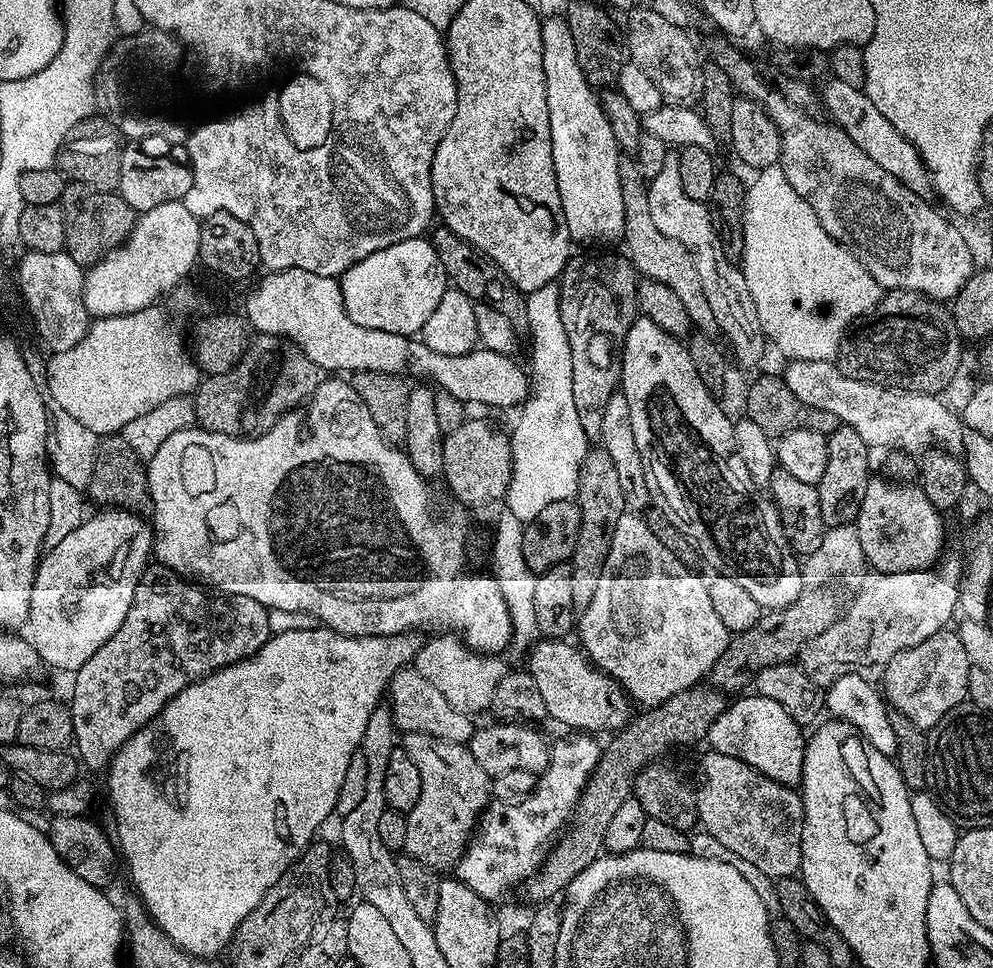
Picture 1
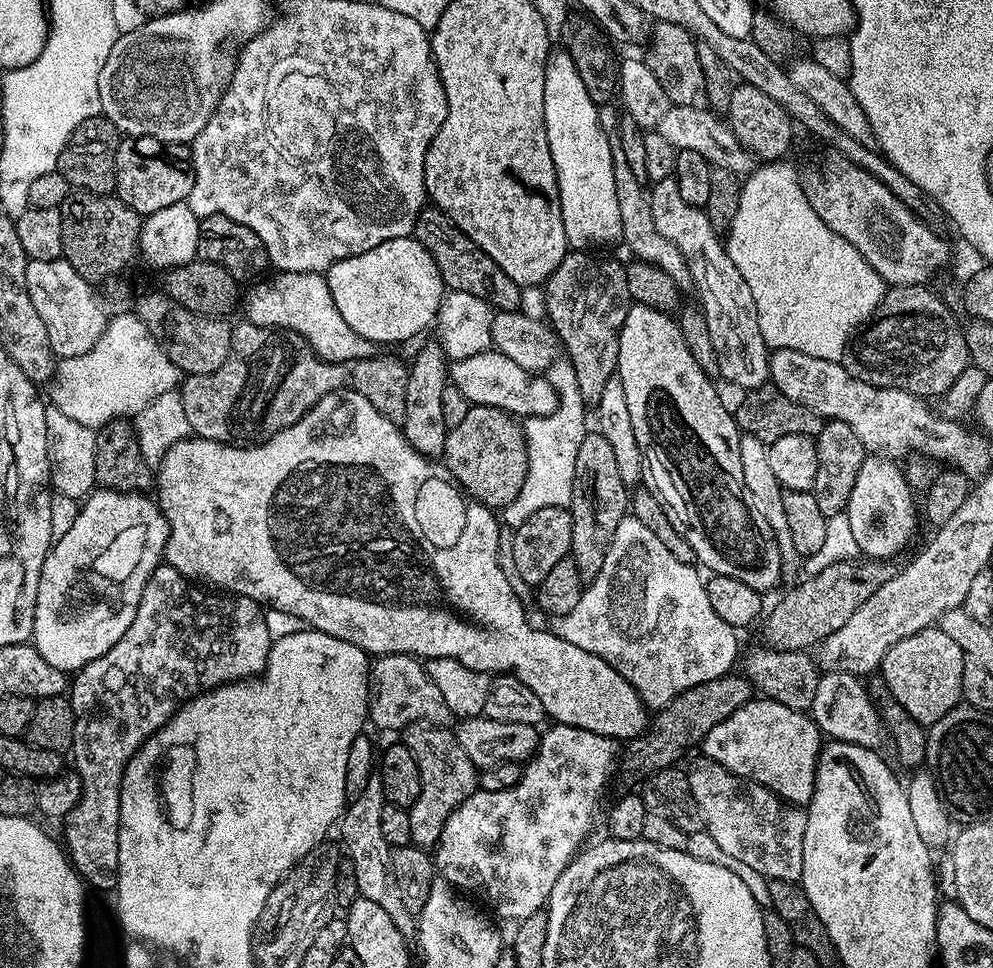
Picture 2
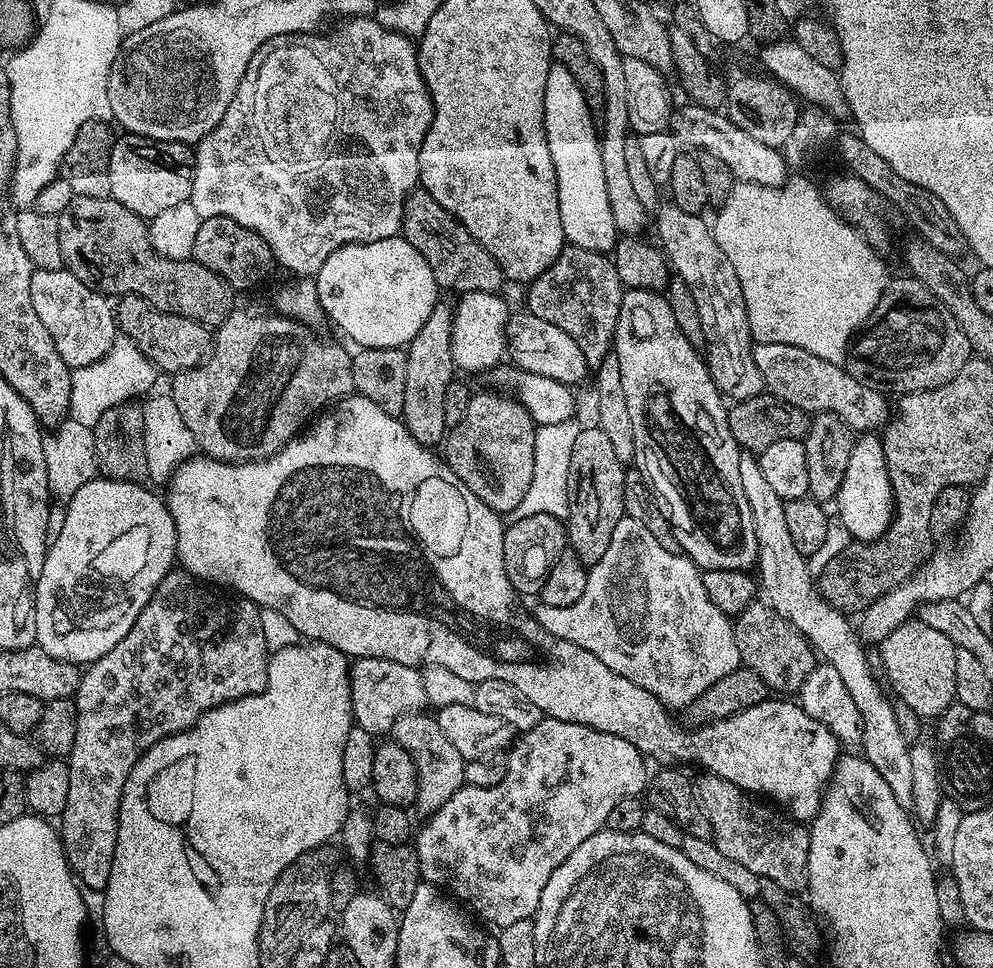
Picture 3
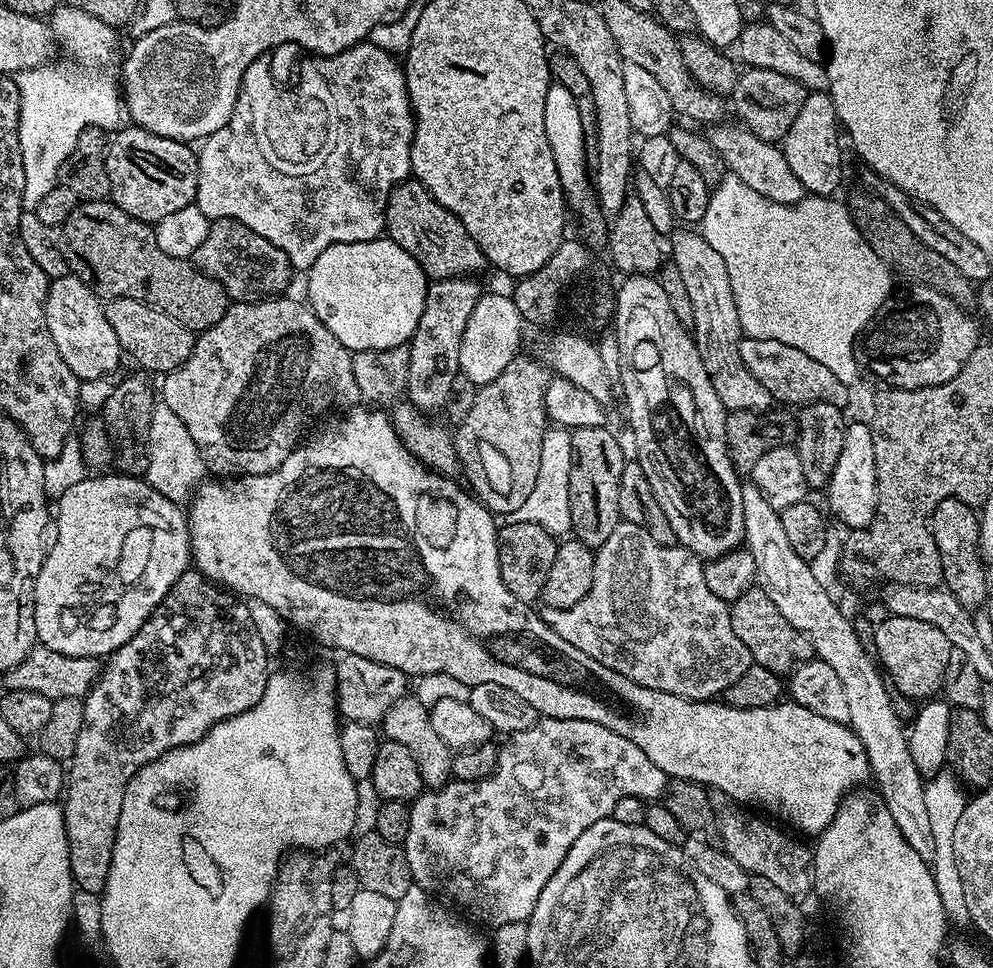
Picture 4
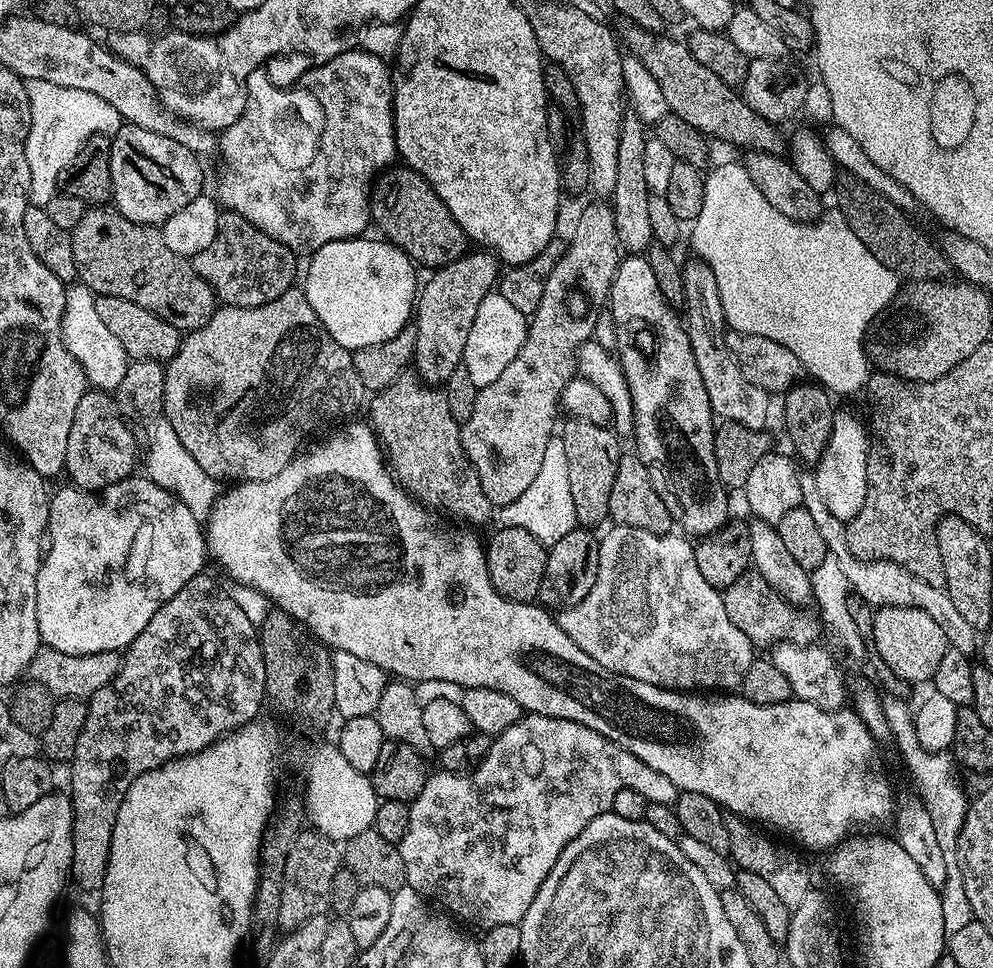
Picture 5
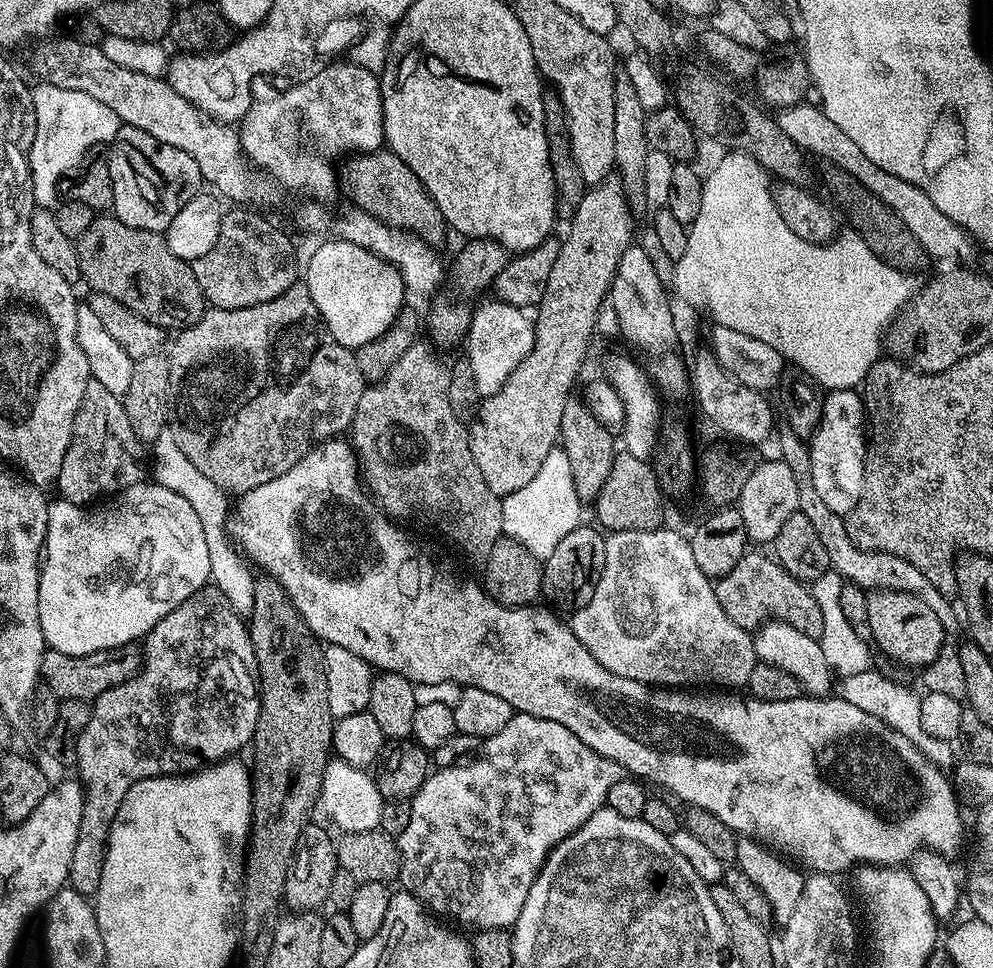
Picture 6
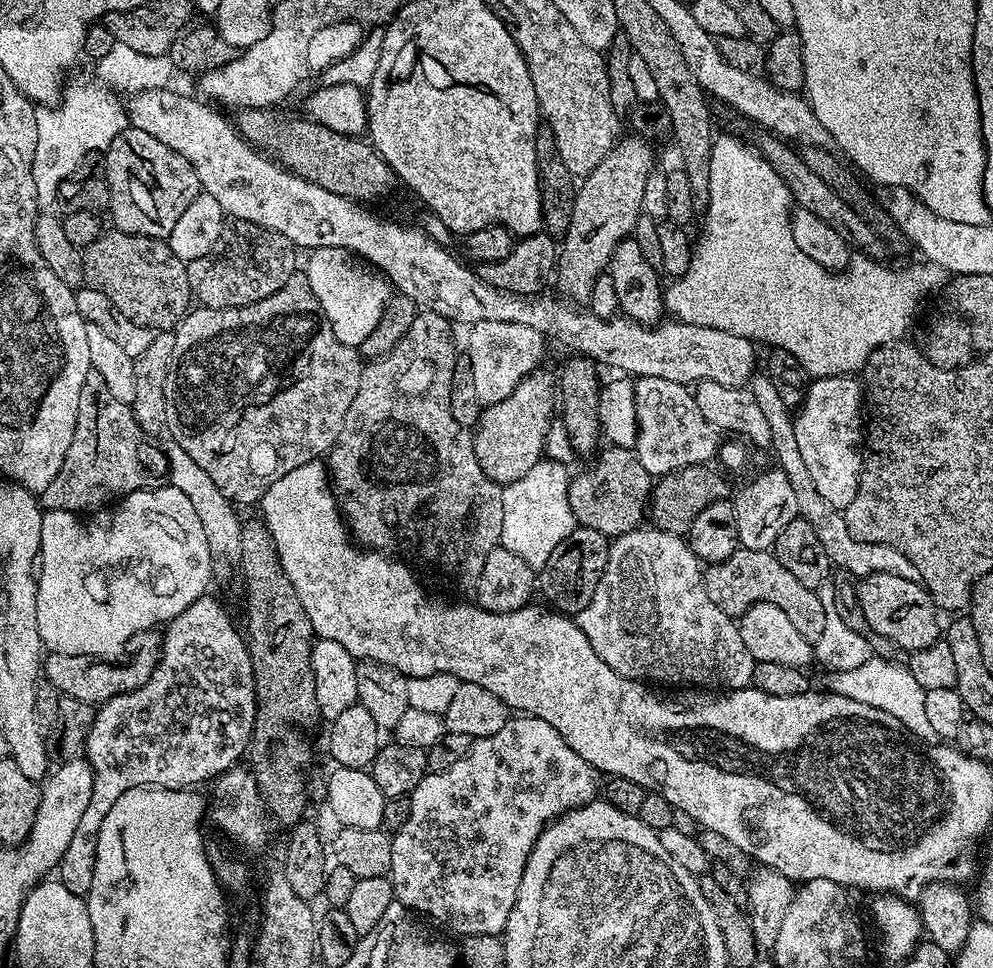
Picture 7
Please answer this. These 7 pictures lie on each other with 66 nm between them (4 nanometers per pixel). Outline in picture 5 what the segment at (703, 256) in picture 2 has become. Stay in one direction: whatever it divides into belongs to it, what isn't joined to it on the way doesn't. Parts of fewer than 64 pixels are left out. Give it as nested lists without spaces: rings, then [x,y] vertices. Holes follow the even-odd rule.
[[[695,263],[683,265],[684,308],[686,313],[688,312],[686,327],[690,346],[694,350],[694,358],[698,362],[698,371],[702,373],[702,382],[706,385],[706,394],[710,394],[712,415],[721,421],[729,420],[738,422],[747,428],[763,429],[764,423],[768,420],[770,393],[746,382],[746,378],[742,378],[740,367],[736,365],[736,359],[733,358],[732,351],[728,349],[722,298],[718,294],[718,282],[711,270],[708,269],[707,264]]]

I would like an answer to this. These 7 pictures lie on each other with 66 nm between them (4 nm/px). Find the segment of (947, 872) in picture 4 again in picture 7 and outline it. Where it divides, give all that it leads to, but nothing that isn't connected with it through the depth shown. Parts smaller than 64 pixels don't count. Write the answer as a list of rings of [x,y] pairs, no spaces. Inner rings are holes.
[[[873,658],[854,670],[833,672],[828,678],[827,691],[842,698],[854,698],[854,702],[866,702],[866,706],[874,706],[878,710],[894,714],[894,718],[902,722],[905,732],[918,737],[929,746],[941,743],[940,736],[934,734],[926,715],[926,692],[922,686],[918,686],[914,674],[910,674],[910,670],[903,663]]]

